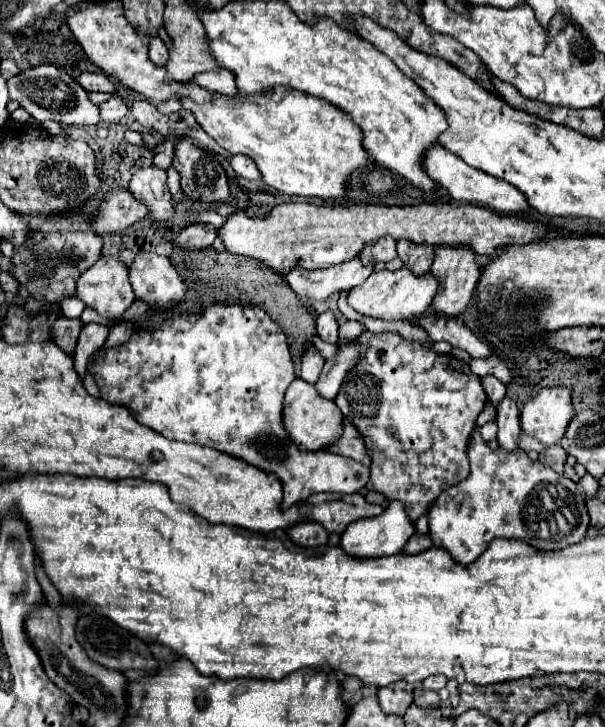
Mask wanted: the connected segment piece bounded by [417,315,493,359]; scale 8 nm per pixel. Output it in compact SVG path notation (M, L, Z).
M423 315L419 321L417 321L433 341L447 341L447 343L453 343L455 347L467 351L471 357L475 359L487 359L493 349L483 343L481 339L477 339L473 335L473 331L459 319L433 319L433 315Z

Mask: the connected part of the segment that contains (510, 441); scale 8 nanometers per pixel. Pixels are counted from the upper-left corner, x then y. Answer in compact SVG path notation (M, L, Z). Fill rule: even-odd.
M505 397L497 405L497 425L499 425L499 433L497 433L499 447L505 451L519 449L521 427L519 427L519 407L515 401Z

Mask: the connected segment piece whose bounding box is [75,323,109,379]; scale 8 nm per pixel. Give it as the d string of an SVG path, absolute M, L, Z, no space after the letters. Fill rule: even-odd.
M87 323L79 335L77 341L77 351L75 351L75 371L79 373L79 377L83 379L87 373L87 359L89 355L101 347L107 339L109 327L107 325L99 325L99 323Z

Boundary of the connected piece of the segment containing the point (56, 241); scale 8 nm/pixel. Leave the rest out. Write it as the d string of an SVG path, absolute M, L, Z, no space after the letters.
M35 231L29 235L29 241L23 247L15 249L13 257L13 277L21 283L21 295L13 301L17 305L25 303L27 295L45 299L49 303L59 303L63 297L71 297L71 279L77 279L87 267L99 259L103 249L103 237L93 231L81 233L41 233Z

